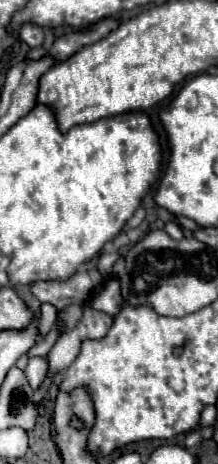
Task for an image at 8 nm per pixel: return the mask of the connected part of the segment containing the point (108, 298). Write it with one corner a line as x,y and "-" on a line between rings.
109,278
105,282
105,288
91,298
89,306
107,312
109,316
115,316
119,312
119,282
115,278

